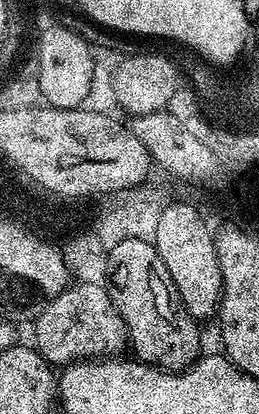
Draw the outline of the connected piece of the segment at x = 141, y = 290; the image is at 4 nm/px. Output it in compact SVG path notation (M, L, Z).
M144 238L118 240L107 255L106 286L126 325L131 354L139 362L164 371L180 371L200 358L197 320L184 308L166 265L162 265L162 257L158 257L155 242Z

